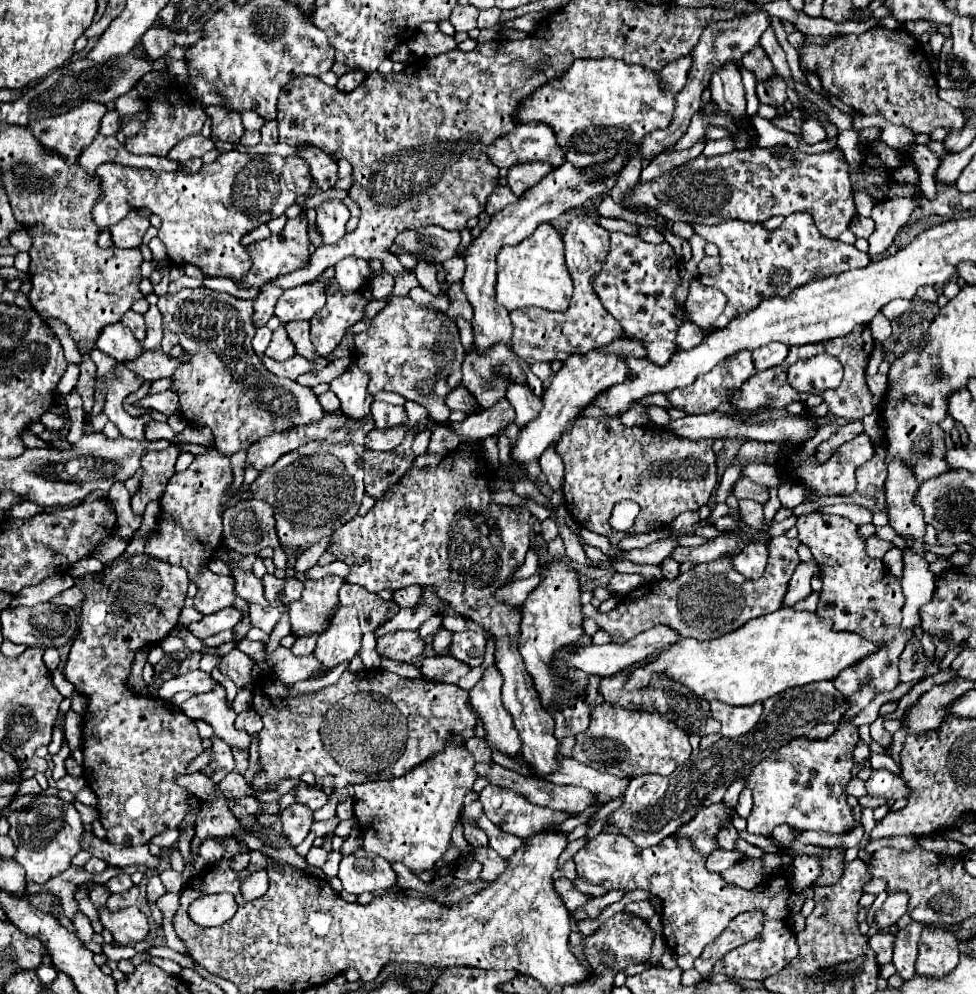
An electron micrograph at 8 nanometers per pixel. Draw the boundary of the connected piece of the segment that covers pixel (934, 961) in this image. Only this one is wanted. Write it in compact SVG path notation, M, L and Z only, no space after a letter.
M923 930L919 940L919 956L915 962L917 976L923 978L945 978L959 964L957 938L941 930Z

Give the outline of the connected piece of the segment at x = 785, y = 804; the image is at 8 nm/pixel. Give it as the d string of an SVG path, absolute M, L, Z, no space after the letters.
M839 724L825 740L809 740L805 736L789 742L773 752L765 762L759 762L747 776L747 786L753 790L753 810L747 818L751 834L771 838L773 830L789 824L795 830L819 830L827 834L845 834L855 828L853 810L847 806L845 786L851 780L853 750L859 742L859 726Z

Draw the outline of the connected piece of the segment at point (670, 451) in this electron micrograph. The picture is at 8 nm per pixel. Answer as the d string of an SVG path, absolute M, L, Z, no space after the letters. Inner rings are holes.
M579 416L555 446L555 452L561 456L565 464L565 480L563 480L565 506L567 510L571 510L579 526L585 526L597 534L607 536L611 544L617 544L621 538L625 538L631 532L653 532L653 530L665 528L675 520L677 514L685 510L697 510L699 506L709 502L713 488L717 484L715 454L711 446L713 446L713 440L697 440L697 442L681 440L675 434L669 434L669 430L659 426L651 426L651 430L645 426L625 428L619 418ZM625 498L635 500L641 506L641 512L635 518L635 526L629 532L615 532L609 526L607 518L611 514L613 504Z

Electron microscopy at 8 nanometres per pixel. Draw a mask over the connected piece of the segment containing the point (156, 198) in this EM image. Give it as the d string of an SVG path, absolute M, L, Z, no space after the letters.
M231 150L219 156L213 162L213 166L203 166L197 174L153 172L153 170L129 168L121 164L99 166L97 174L101 178L103 198L93 206L93 220L97 222L99 228L117 224L121 218L125 218L125 214L133 206L147 208L153 214L157 214L163 222L157 238L165 244L167 256L173 264L177 266L193 264L209 278L225 276L225 278L235 280L237 284L247 276L253 264L251 254L247 252L247 246L241 244L241 238L253 228L257 228L259 224L269 222L271 218L277 218L277 216L285 216L285 210L295 204L295 198L299 194L307 194L313 182L307 162L297 156L281 158L277 154L247 154L247 152L237 152L237 150Z

